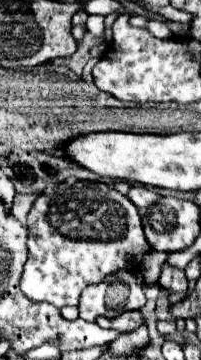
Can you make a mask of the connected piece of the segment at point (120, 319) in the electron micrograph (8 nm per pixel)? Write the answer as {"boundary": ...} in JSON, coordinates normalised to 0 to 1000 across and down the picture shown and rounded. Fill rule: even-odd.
{"boundary":[[[622,864],[582,881],[483,881],[473,897],[502,908],[582,914],[582,919],[662,919],[682,903],[711,897],[711,881],[692,864]]]}

